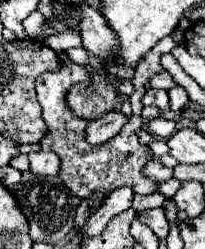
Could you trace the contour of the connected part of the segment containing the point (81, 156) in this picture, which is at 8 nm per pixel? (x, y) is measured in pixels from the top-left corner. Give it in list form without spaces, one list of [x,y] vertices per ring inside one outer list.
[[[172,36],[163,38],[145,57],[135,69],[135,77],[132,80],[134,85],[133,92],[133,114],[131,120],[121,128],[121,132],[117,136],[113,136],[111,140],[107,140],[105,144],[99,146],[91,146],[85,140],[85,128],[89,122],[85,120],[77,120],[73,116],[73,112],[69,112],[69,104],[65,104],[65,96],[69,94],[69,88],[73,88],[73,84],[91,84],[91,74],[85,66],[77,66],[71,60],[67,60],[67,56],[59,56],[61,60],[61,68],[55,72],[45,72],[35,80],[35,90],[37,90],[37,100],[43,108],[43,120],[47,124],[47,134],[45,138],[39,142],[41,150],[51,150],[59,156],[61,160],[61,172],[59,178],[63,180],[63,184],[79,198],[87,198],[89,202],[93,202],[93,210],[101,204],[101,198],[105,196],[105,192],[113,192],[119,186],[131,186],[137,194],[155,194],[157,192],[157,182],[145,178],[145,174],[141,172],[141,166],[145,166],[149,162],[149,158],[153,158],[153,150],[145,144],[139,142],[137,132],[143,122],[141,122],[141,96],[145,92],[145,84],[157,73],[165,70],[160,64],[162,54],[171,52],[177,46]]]

